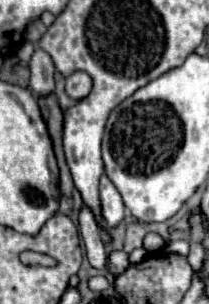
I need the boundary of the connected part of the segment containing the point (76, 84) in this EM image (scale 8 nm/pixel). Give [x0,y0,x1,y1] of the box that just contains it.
[65,72,91,100]

